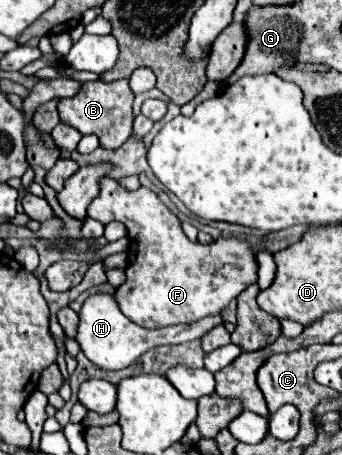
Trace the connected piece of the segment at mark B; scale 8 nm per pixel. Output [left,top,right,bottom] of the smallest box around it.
[58,79,134,149]

